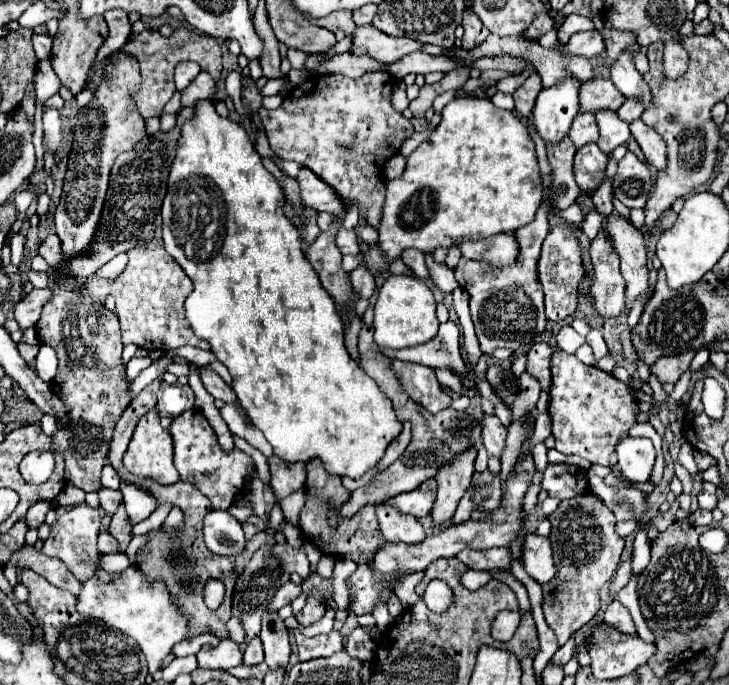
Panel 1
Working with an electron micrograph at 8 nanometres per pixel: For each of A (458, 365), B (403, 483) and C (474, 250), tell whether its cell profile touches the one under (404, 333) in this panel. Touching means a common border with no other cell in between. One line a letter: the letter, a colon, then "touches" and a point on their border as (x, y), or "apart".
A: touches (412, 346)
B: touches (373, 337)
C: apart

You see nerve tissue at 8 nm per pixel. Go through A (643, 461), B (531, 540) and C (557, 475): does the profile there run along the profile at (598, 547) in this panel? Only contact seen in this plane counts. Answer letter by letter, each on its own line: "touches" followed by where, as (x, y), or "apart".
A: apart
B: touches (553, 561)
C: touches (575, 496)

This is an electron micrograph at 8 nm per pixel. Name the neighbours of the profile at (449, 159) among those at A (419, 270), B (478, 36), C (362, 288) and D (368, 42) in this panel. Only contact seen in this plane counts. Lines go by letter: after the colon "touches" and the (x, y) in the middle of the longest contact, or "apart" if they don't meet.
A: touches (413, 248)
B: apart
C: touches (368, 271)
D: apart

